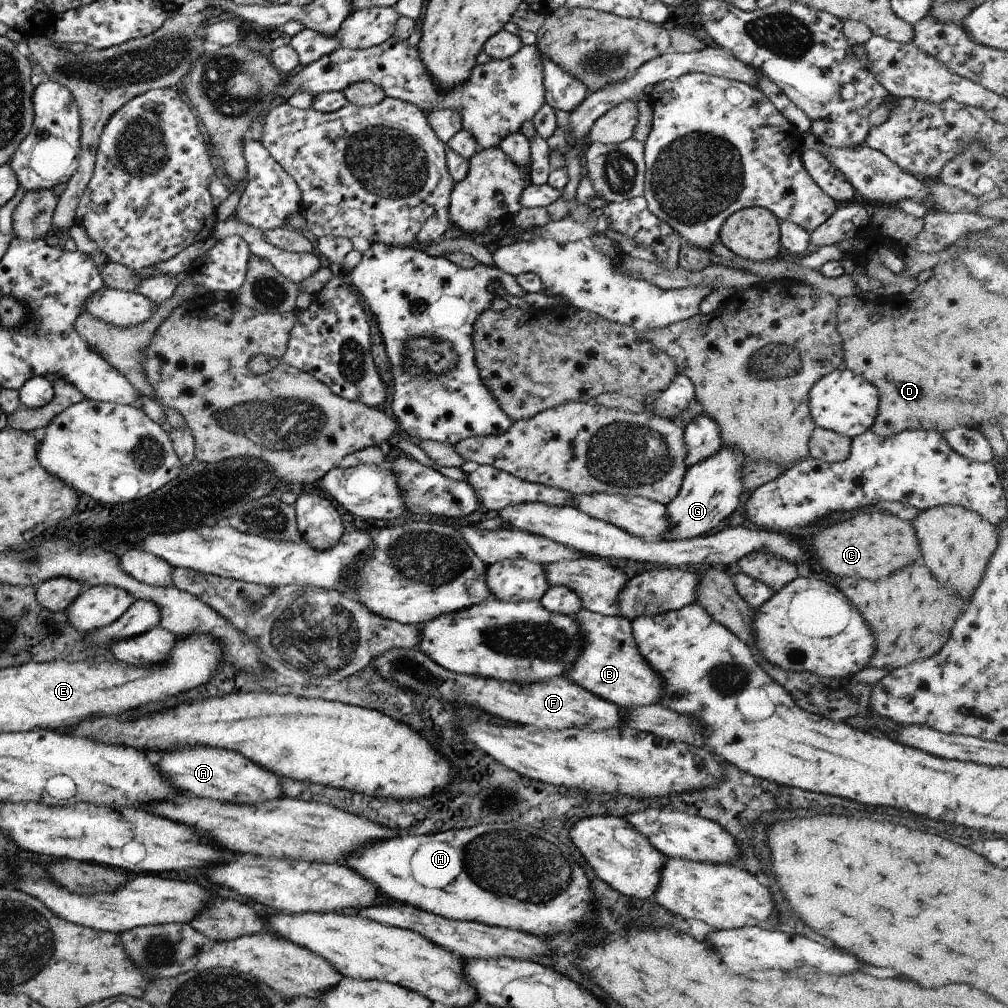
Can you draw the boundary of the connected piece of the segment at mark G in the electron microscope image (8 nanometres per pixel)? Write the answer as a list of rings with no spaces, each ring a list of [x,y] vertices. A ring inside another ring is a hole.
[[[722,447],[714,456],[688,467],[680,492],[666,505],[669,531],[665,541],[677,541],[712,533],[726,523],[726,518],[738,508],[743,490],[742,467],[745,455]]]

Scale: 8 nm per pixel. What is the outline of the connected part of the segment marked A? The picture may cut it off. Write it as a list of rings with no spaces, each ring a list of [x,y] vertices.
[[[180,748],[170,752],[160,752],[158,766],[166,774],[172,784],[176,784],[182,792],[192,792],[196,796],[209,798],[220,802],[236,802],[245,805],[258,805],[266,801],[274,801],[280,796],[281,784],[276,774],[256,766],[254,762],[248,762],[244,756],[228,750],[216,750],[216,748]]]

